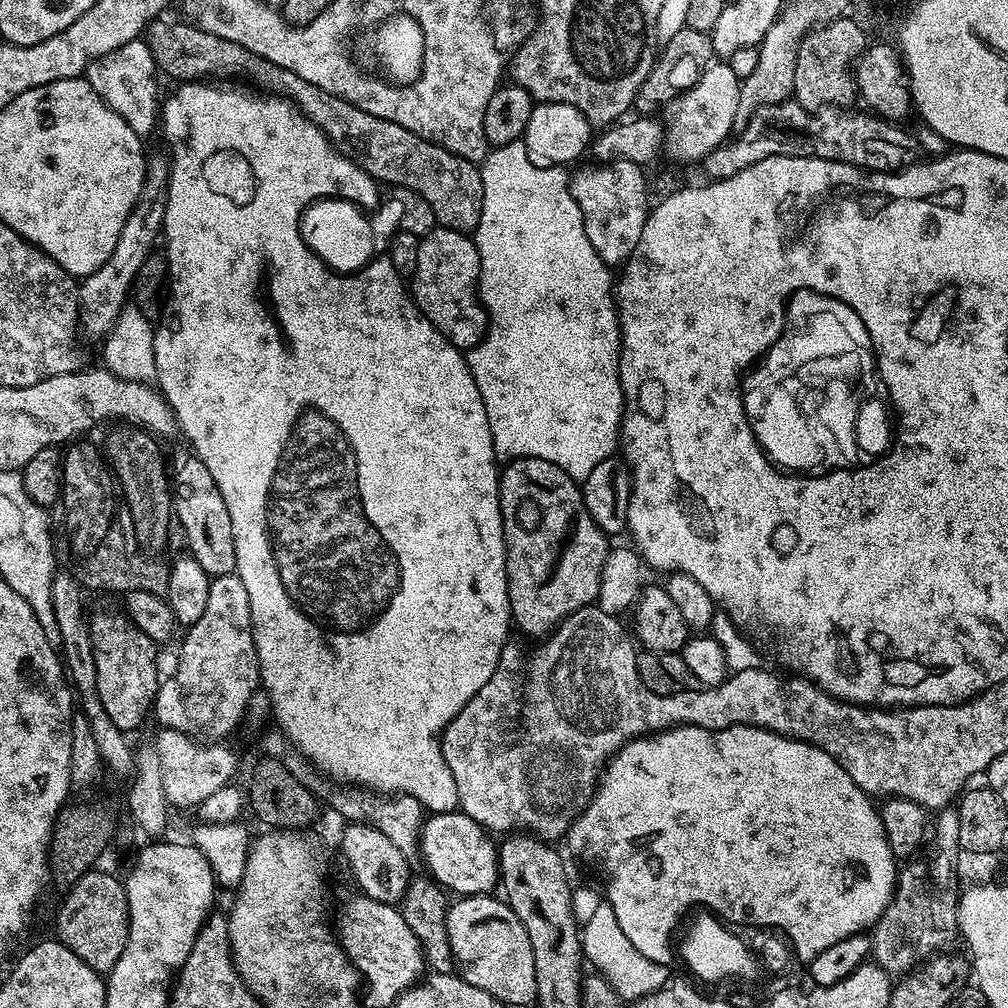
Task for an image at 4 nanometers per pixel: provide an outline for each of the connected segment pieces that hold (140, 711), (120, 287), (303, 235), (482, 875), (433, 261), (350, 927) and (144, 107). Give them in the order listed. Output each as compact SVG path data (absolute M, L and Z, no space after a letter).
M96 612L87 621L89 634L92 638L94 665L97 670L98 698L102 700L103 709L110 719L125 734L131 733L131 728L136 728L144 720L144 715L149 715L158 691L156 675L157 645L149 636L142 634L138 626L134 626L127 616L116 612Z
M161 154L147 161L144 169L144 181L140 191L140 201L126 218L126 226L122 226L122 234L118 234L118 246L114 246L114 254L106 258L106 262L98 271L83 277L79 285L80 323L79 331L90 339L99 341L112 331L118 314L130 300L132 283L136 281L138 270L146 258L153 255L152 243L159 241L164 226L164 197L168 194L168 169L170 160Z
M379 187L372 189L372 204L360 204L360 200L352 200L348 196L340 196L340 192L316 192L316 196L308 196L300 208L296 208L296 241L300 248L313 256L316 264L324 267L324 272L332 275L332 280L352 280L352 276L364 276L372 264L380 264L385 256L376 249L372 232L372 215L380 208Z
M453 810L450 812L437 812L429 815L424 821L424 831L420 834L420 855L423 856L427 871L430 873L431 879L435 880L441 888L447 890L449 893L455 894L457 897L462 896L479 896L481 894L488 894L493 891L492 887L497 887L498 884L498 848L494 843L493 837L484 829L481 824L476 822L474 818L470 818L463 812L463 810Z
M437 226L421 239L416 273L410 277L410 295L423 316L461 350L471 350L488 331L488 314L478 295L479 279L480 255L471 235Z
M356 894L353 900L344 904L340 912L338 927L340 947L353 961L363 979L388 995L389 1001L399 998L425 975L424 951L414 938L414 930L406 926L399 907L383 904L363 894Z
M144 38L126 42L126 46L118 46L118 50L92 60L88 63L86 73L88 85L128 123L130 130L137 132L141 138L148 138L152 128L154 132L158 124L156 76L158 77L156 59Z

